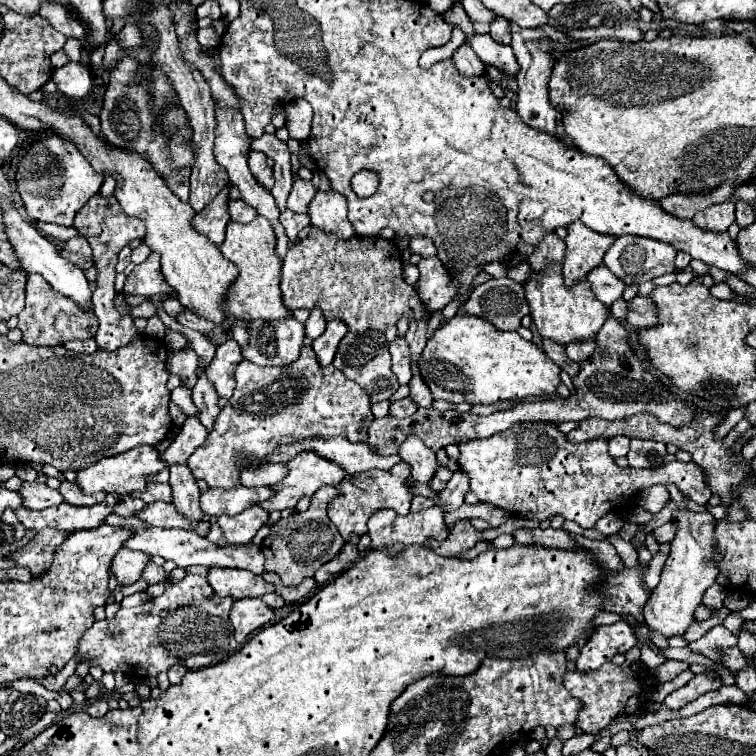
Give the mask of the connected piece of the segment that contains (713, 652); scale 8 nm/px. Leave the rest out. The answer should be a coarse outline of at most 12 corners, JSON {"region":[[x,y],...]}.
{"region":[[714,626],[688,644],[692,652],[722,662],[724,650],[736,646],[736,636]]}

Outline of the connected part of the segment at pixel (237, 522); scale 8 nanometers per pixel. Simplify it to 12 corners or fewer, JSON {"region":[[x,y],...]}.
{"region":[[262,506],[236,516],[220,516],[228,544],[250,544],[270,524]]}

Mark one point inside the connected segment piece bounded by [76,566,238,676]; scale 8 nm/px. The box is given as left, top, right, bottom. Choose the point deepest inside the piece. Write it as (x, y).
(188, 625)

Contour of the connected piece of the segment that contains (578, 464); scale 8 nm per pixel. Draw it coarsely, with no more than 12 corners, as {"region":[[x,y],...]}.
{"region":[[522,422],[458,444],[470,490],[594,528],[652,484],[712,496],[696,462],[620,468],[604,438]]}

